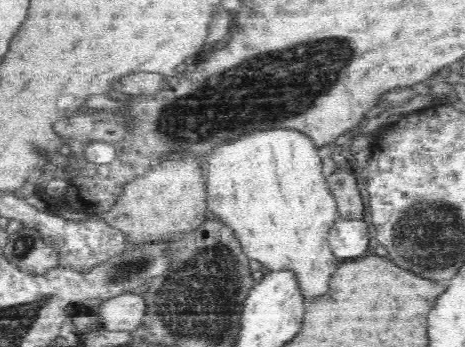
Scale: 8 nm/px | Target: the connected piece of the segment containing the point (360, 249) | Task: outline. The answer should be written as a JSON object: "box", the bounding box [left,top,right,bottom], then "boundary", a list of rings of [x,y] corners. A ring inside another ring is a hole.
{"box":[328,218,371,259],"boundary":[[[337,218],[329,229],[328,245],[338,259],[359,259],[368,254],[371,229],[362,219]]]}

